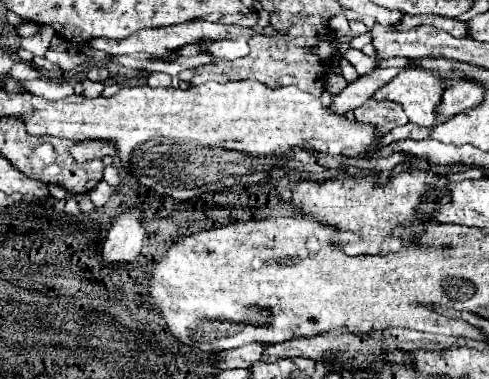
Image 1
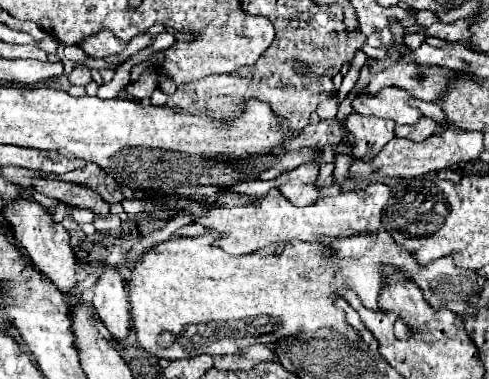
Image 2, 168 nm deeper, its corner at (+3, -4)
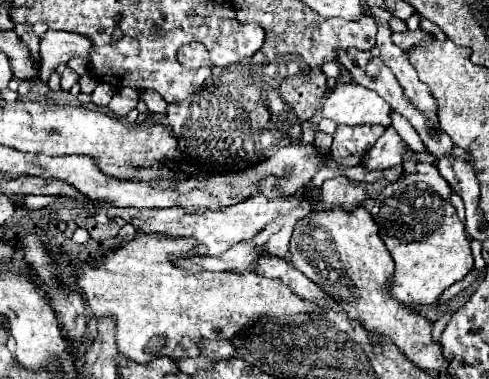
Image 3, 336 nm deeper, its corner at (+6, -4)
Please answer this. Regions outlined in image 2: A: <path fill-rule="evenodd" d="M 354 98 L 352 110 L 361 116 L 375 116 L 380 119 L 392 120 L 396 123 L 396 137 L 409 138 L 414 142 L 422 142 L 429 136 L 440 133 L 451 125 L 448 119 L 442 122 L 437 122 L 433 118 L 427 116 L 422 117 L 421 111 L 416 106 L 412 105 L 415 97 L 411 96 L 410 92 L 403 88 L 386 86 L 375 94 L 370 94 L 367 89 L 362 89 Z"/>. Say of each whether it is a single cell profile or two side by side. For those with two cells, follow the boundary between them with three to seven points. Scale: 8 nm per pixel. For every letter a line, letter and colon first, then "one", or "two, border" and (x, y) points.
A: two, border (422, 117), (412, 124), (396, 125)

